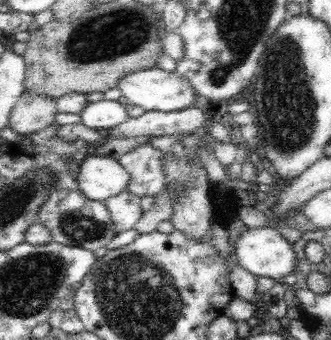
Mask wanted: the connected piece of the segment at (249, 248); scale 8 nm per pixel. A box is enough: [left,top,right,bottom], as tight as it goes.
[234,227,295,279]

